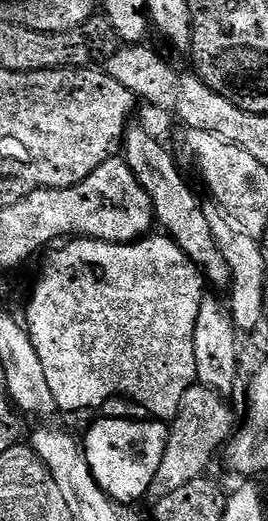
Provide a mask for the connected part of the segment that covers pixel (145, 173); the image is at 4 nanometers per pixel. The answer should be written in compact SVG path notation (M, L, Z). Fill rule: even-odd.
M128 128L121 146L122 156L133 175L141 183L141 187L151 197L158 224L164 225L166 236L185 251L187 258L195 264L196 269L208 282L211 281L223 291L231 288L231 272L229 263L225 263L225 255L221 255L221 247L217 247L217 239L213 239L213 227L209 227L209 219L205 219L204 202L187 186L183 173L171 153L147 129Z

